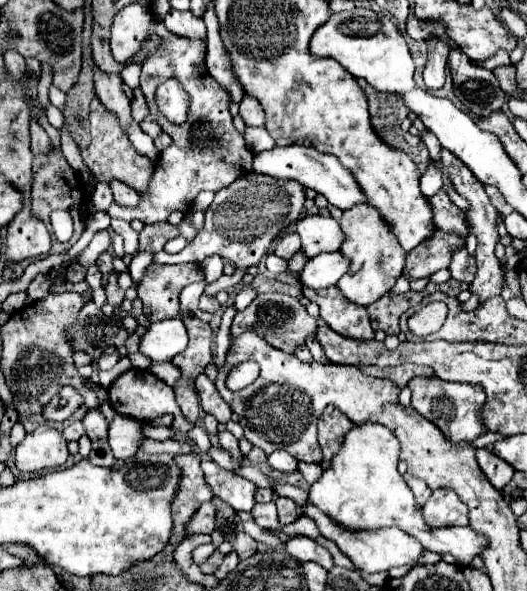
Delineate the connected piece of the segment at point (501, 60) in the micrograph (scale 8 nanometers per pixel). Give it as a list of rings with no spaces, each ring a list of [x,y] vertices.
[[[500,50],[500,52],[496,52],[490,60],[486,60],[486,62],[472,62],[472,64],[482,66],[482,68],[488,68],[488,70],[494,70],[496,66],[506,66],[506,64],[510,64],[510,58],[508,58],[508,52],[506,52],[506,50]]]

